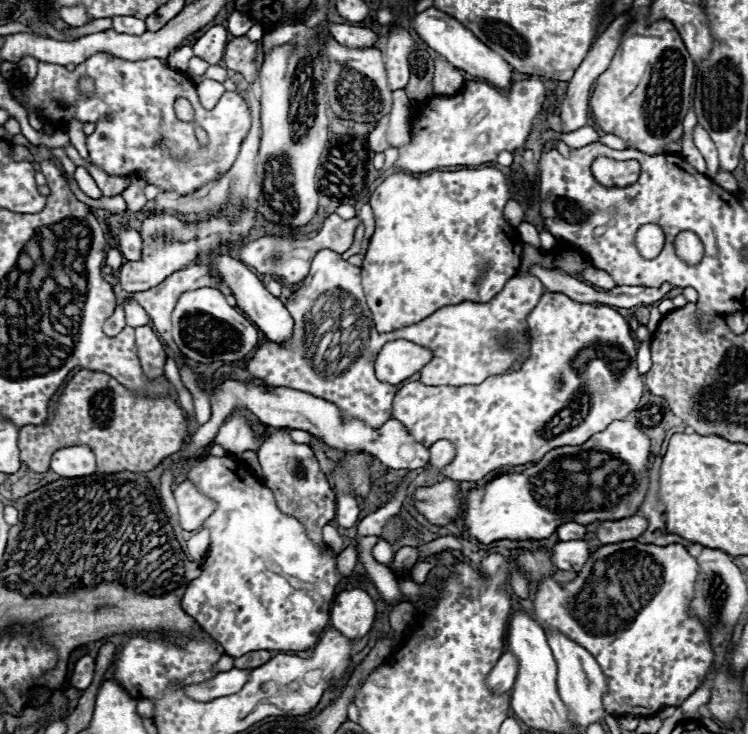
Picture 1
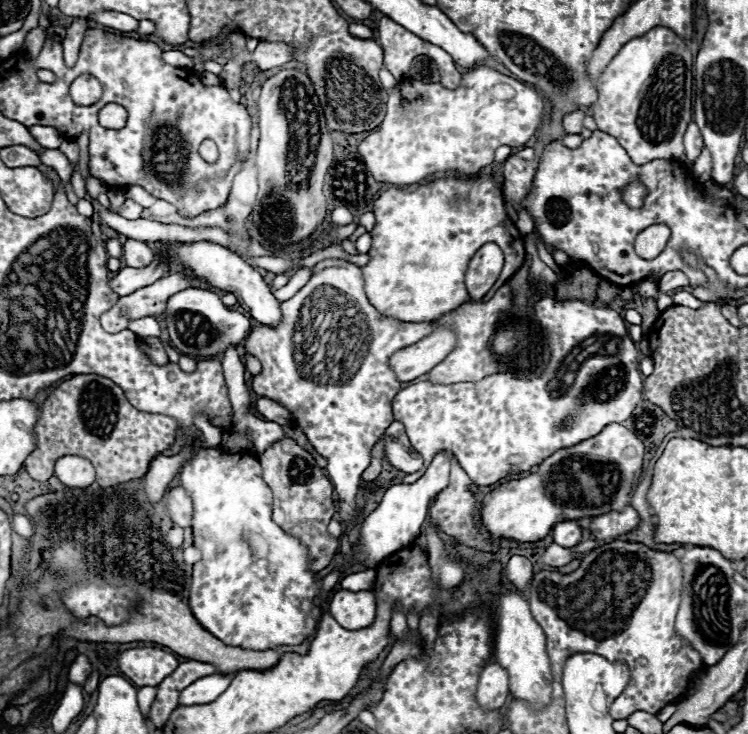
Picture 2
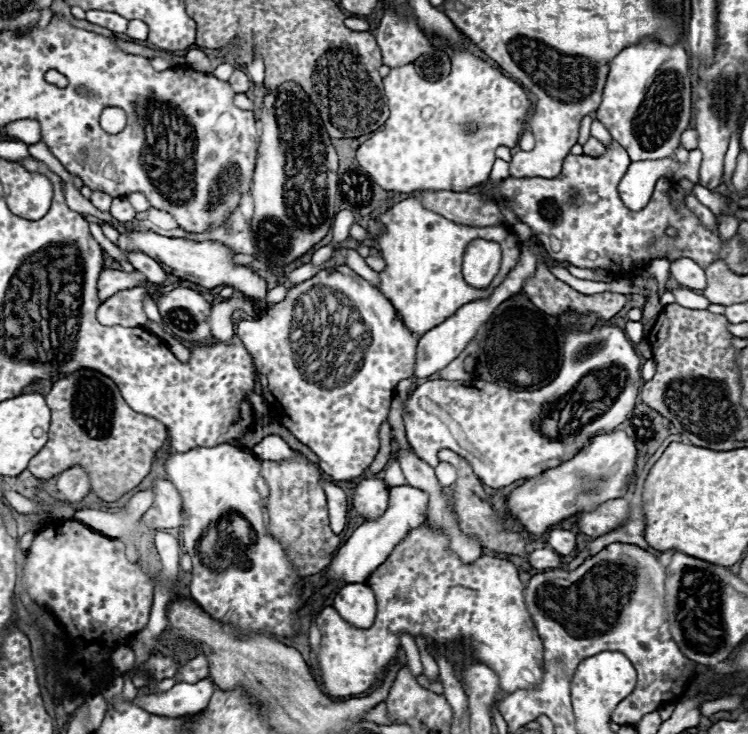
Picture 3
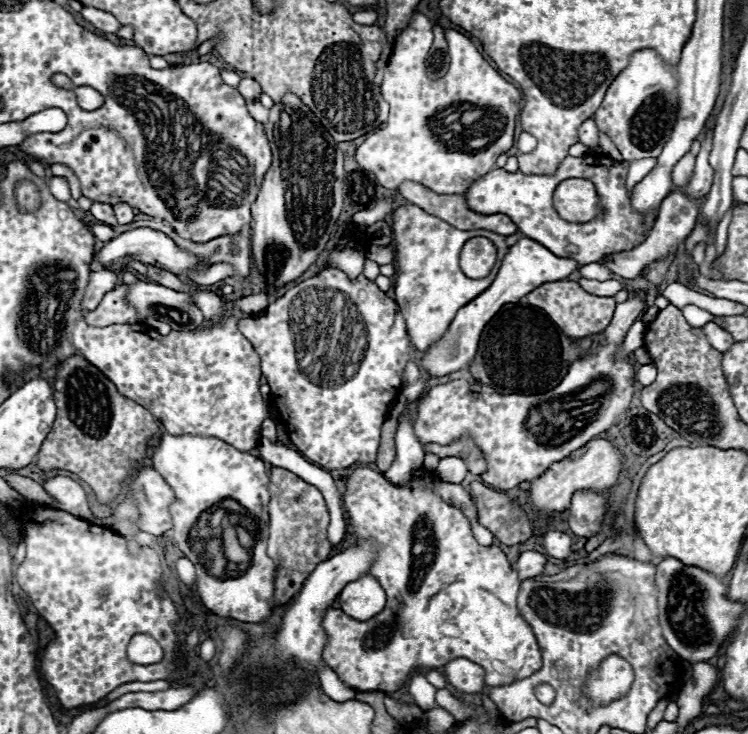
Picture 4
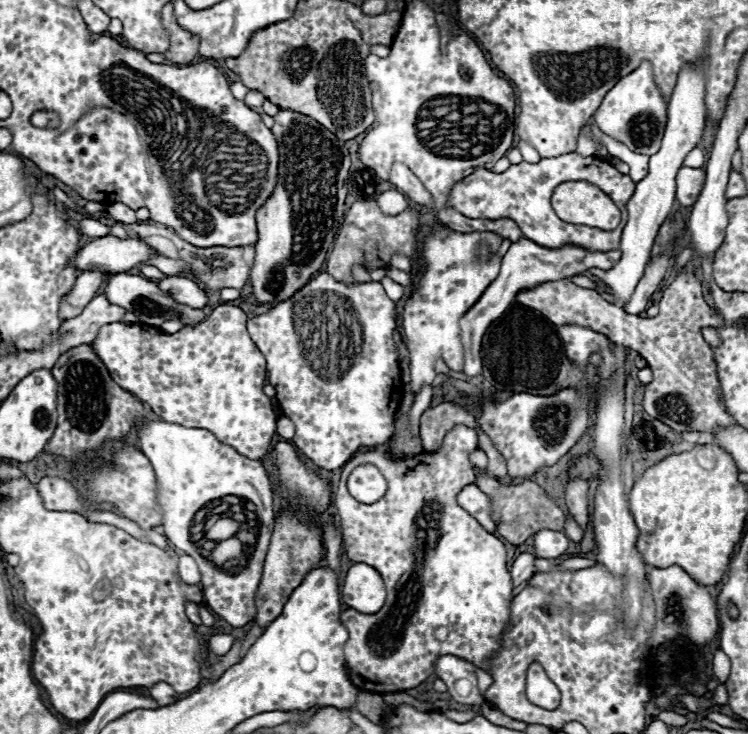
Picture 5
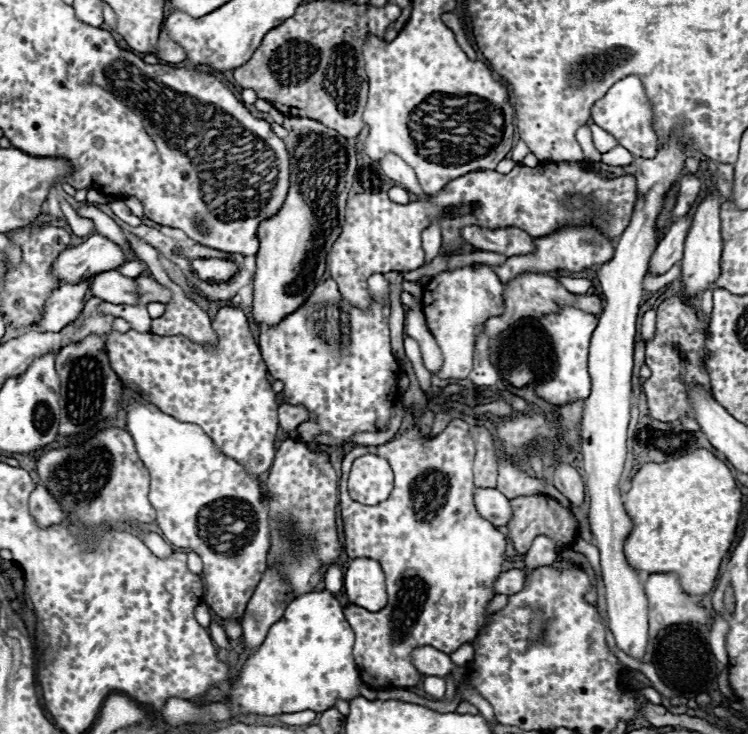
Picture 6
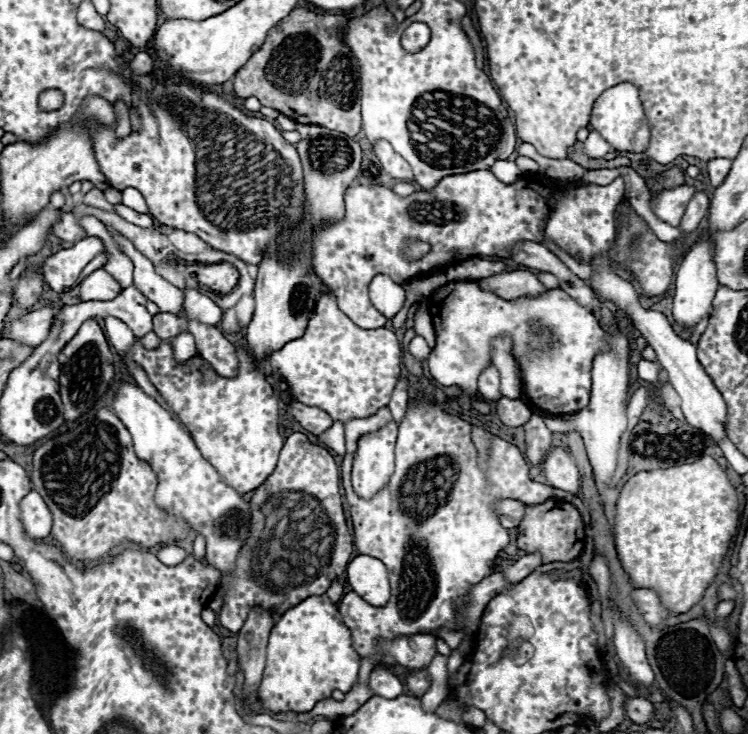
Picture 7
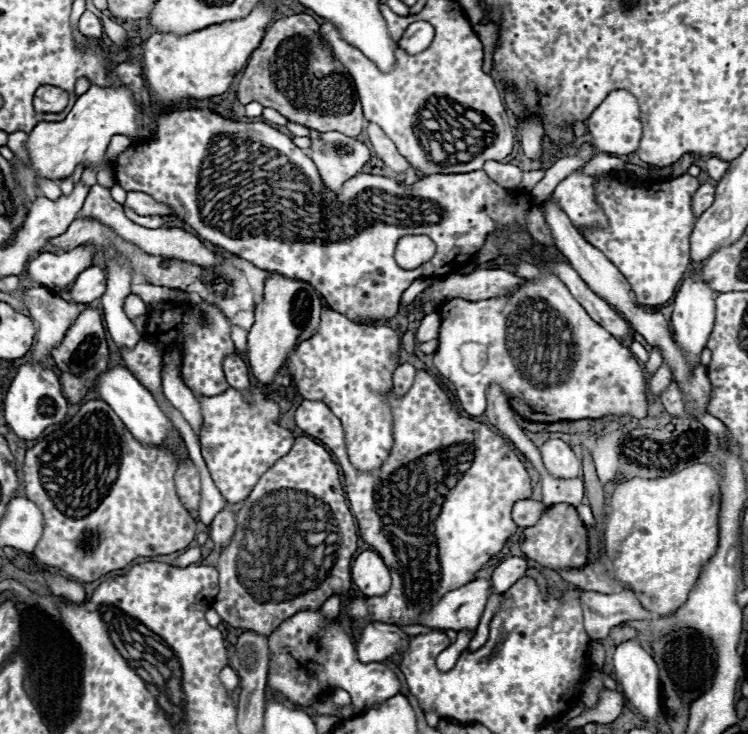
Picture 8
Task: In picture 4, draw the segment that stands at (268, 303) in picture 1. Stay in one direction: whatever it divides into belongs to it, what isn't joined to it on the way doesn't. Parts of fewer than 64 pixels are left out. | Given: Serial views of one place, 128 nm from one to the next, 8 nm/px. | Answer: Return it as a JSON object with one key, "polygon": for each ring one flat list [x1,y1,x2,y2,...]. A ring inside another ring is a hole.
{"polygon":[[136,228,136,230,128,230,124,234,120,234,118,238,112,238,108,240,100,252,94,256,94,262,98,262,100,266,108,268,108,270,122,270,128,266,128,262,132,260,138,260,142,264,152,264,152,266,158,266,158,268,166,268,170,272,176,272,176,276,180,278,186,278,186,270,188,268,206,268,200,258,184,252,182,248,178,248,172,238,168,238,166,234,158,232,158,230,152,230,152,228]]}

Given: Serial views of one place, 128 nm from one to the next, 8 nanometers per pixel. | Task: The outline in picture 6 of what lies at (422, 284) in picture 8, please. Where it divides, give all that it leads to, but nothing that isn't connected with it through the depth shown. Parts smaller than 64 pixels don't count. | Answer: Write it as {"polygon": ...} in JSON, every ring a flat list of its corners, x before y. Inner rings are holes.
{"polygon":[[372,274,368,280,368,288,370,294,374,296,376,302,386,304,386,296,388,296,388,280,384,278,384,274]]}

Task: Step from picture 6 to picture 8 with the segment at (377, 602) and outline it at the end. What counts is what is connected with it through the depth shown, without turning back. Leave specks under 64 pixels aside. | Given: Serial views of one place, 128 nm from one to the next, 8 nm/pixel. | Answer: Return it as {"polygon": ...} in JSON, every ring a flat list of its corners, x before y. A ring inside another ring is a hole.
{"polygon":[[364,550,352,564,352,582,366,596,380,596,390,588,390,570,374,550]]}

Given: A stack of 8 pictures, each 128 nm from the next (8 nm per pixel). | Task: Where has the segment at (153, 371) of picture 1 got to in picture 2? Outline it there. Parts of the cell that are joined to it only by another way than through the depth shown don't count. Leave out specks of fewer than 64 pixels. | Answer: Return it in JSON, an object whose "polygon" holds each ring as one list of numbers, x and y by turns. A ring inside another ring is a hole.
{"polygon":[[138,336,138,338,140,338,142,350,148,352,148,356,152,356,152,360,156,364,166,364,168,362,168,356,164,352,164,346,162,346,162,342,158,338,142,338,142,336]]}

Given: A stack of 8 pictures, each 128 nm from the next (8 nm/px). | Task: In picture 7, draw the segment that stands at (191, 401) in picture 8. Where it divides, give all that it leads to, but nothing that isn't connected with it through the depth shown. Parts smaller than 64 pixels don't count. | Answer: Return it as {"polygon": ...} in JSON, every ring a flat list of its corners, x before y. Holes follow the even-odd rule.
{"polygon":[[182,332,182,334,174,336,170,342,172,342,172,350,174,350,174,360,178,364,184,364,188,358,196,356,196,342,190,332]]}

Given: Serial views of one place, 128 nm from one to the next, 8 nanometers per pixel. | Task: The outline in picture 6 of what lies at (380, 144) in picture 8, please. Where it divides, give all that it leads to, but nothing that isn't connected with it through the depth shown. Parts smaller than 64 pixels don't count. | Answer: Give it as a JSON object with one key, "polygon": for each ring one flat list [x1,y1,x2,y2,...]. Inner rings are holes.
{"polygon":[[388,152,382,160,380,160,380,166,384,170,384,174,390,178,390,180,396,180,400,186,408,188,408,192,412,192,416,198,424,198,426,194,422,192,420,184,418,184,418,178,414,174,414,170,396,154]]}

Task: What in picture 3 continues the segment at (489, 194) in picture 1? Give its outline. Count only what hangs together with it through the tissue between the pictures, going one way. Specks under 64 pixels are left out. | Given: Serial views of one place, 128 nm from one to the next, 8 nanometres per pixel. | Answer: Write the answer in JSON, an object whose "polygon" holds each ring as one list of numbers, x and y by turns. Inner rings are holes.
{"polygon":[[406,198,394,204,378,220,386,224,386,230,378,238,378,246,386,262,386,270,380,272,382,282,378,290,394,304,404,324,416,336,424,336,436,324,442,324,460,306,472,300,490,296,492,290,504,280,504,276,516,266,518,256,520,256,518,238,510,228,506,226,490,226,490,228,462,226,462,224,442,218,440,214,432,210,426,210,416,198],[476,238,494,240,502,246,502,266,496,274,496,282,492,282,488,288,468,286,460,272,464,248,468,246,468,242]]}

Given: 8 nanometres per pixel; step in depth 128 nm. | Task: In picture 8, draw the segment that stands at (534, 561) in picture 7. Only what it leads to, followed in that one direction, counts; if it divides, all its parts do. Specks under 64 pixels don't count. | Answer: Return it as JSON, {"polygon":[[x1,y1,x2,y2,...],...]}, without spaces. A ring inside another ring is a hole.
{"polygon":[[506,558,492,574,492,588,496,594,504,594,506,590,510,590,510,586,514,586,524,572,528,570,528,562,524,558]]}

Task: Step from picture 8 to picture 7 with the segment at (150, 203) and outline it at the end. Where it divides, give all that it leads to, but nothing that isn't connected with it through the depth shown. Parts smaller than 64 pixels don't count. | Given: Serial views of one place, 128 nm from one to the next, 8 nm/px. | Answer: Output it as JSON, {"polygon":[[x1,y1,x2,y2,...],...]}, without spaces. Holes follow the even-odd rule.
{"polygon":[[126,188,126,190,122,192,122,196,124,196,122,204,126,204,128,208,132,208,132,210,136,210,136,212,140,212,140,214,148,214,146,200,144,200,144,196,142,196,138,190,134,190,134,188]]}

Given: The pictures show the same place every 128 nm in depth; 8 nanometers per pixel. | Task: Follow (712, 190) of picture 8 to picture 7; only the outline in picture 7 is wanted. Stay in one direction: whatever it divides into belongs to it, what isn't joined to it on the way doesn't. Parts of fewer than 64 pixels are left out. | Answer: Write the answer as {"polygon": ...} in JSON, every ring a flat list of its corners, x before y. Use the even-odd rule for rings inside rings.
{"polygon":[[696,192,686,208,686,214,682,216,682,222,680,222,680,230,682,232,694,232,700,222,704,220,706,212,708,212,708,204,710,204,710,198,708,194,704,192]]}

